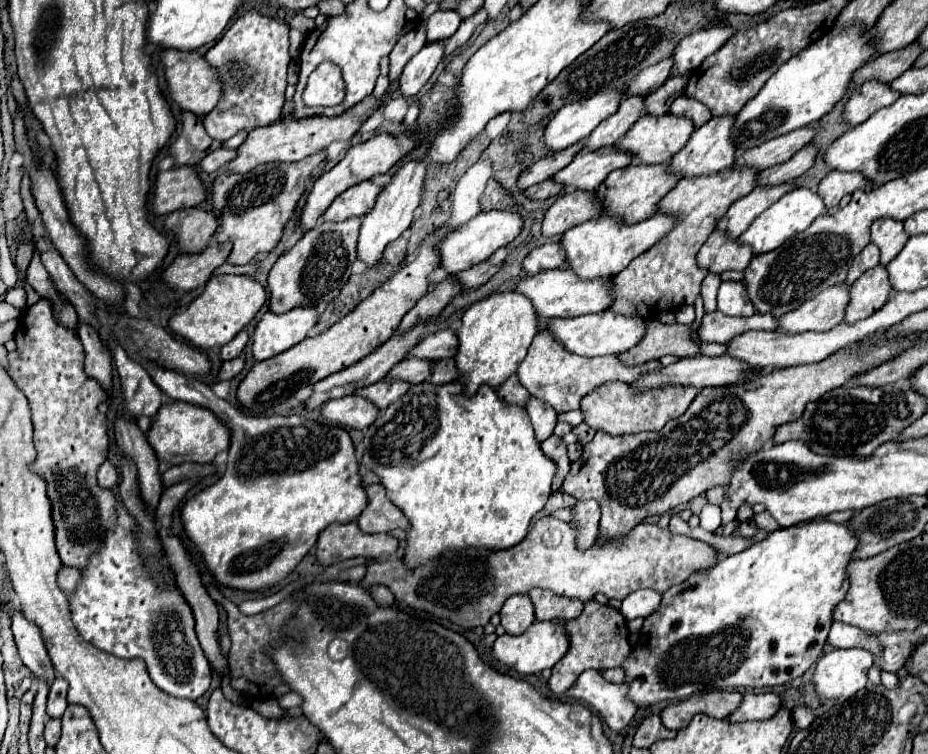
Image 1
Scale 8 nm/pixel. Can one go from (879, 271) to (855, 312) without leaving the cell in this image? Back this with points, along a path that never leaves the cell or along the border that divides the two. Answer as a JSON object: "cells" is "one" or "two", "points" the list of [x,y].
{"cells":"one","points":[[860,300]]}

